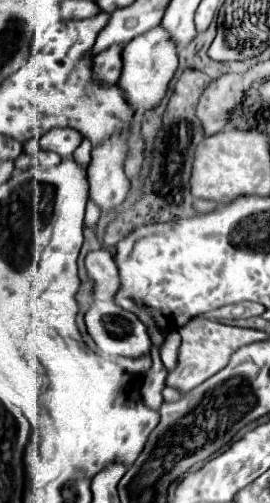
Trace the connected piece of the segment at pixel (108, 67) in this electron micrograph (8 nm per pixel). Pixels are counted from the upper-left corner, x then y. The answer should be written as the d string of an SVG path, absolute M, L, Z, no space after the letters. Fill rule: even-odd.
M114 46L102 54L98 54L92 62L92 78L96 84L104 86L112 86L116 84L116 80L120 78L120 68L122 68L122 60L120 60L120 46Z

